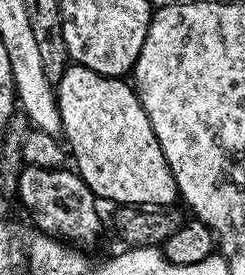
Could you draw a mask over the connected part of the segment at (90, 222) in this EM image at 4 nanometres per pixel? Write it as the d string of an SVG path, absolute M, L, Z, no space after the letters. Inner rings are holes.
M39 166L22 167L21 177L17 180L17 188L21 191L21 204L29 211L34 220L36 231L47 236L56 236L66 242L78 245L93 244L101 236L101 216L97 213L98 197L83 182L76 171L68 167L40 168Z

